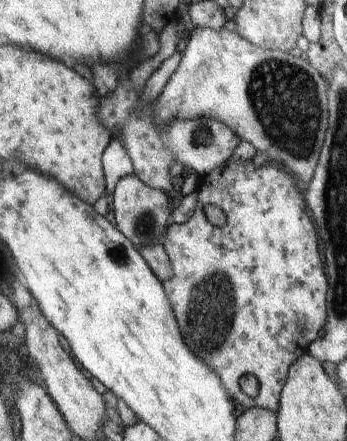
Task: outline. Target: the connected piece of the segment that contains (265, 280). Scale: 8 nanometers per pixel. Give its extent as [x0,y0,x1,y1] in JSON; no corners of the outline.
[161,159,328,414]

